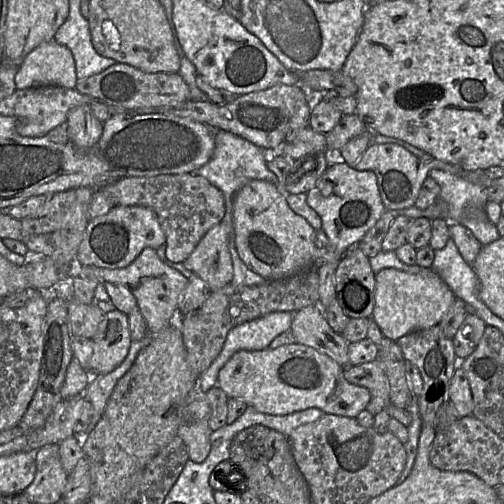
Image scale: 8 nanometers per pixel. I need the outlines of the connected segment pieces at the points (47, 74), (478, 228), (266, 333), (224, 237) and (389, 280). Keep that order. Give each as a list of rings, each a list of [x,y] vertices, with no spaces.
[[[53,40],[42,43],[24,59],[15,76],[15,85],[17,90],[38,87],[75,89],[77,77],[71,52]]]
[[[432,169],[429,175],[441,188],[439,201],[425,210],[412,206],[403,210],[398,210],[397,212],[399,212],[399,214],[403,214],[411,220],[426,217],[429,220],[445,219],[448,222],[460,223],[467,227],[483,246],[489,245],[500,239],[497,226],[488,220],[484,211],[485,205],[489,201],[484,186],[465,177],[454,175],[440,169]]]
[[[271,312],[232,328],[219,355],[199,377],[199,390],[206,393],[217,385],[219,371],[236,352],[268,348],[276,336],[290,330],[292,318],[292,312]]]
[[[223,221],[207,231],[183,265],[200,277],[210,292],[231,282],[233,266],[229,252],[229,233]]]
[[[384,268],[375,274],[375,283],[371,320],[379,326],[384,337],[394,341],[439,324],[456,299],[453,291],[432,268],[418,273]]]

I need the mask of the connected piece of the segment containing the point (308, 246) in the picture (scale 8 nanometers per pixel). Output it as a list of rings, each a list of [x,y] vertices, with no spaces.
[[[252,180],[233,199],[235,245],[245,265],[267,280],[279,280],[320,264],[313,227],[289,207],[278,187],[264,180]]]

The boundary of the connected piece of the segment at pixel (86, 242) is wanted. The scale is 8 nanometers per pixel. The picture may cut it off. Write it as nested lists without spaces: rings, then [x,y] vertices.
[[[115,206],[108,213],[90,219],[83,240],[77,251],[77,260],[83,266],[119,269],[130,265],[145,248],[157,250],[166,241],[157,215],[149,208],[142,206]]]

